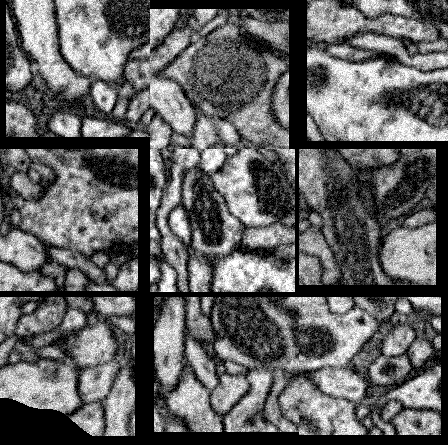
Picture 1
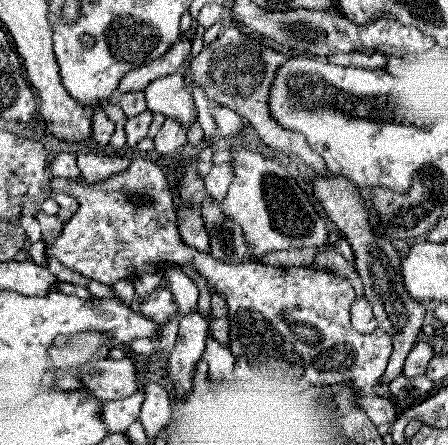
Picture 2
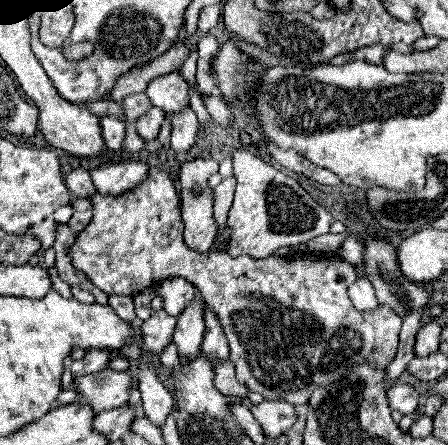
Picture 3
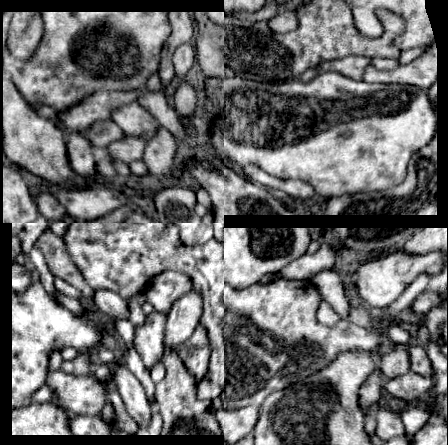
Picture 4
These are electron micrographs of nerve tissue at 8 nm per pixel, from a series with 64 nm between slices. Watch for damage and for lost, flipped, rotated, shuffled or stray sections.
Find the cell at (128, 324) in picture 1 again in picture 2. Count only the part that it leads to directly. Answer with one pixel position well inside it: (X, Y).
(146, 347)

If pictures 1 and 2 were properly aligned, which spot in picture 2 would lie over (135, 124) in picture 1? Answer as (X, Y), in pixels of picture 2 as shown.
(132, 155)

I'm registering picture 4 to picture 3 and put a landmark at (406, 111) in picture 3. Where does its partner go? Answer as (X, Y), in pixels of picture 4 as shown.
(384, 113)

